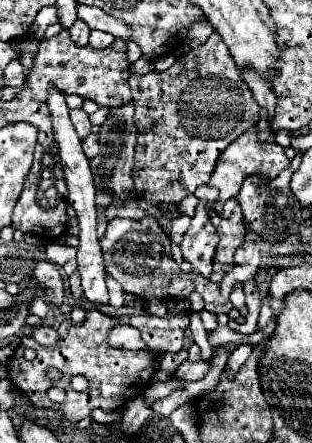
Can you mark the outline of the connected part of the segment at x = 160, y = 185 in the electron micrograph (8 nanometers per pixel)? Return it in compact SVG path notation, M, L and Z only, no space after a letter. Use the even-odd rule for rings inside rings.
M213 33L203 45L179 57L167 71L151 71L147 75L133 73L129 83L135 101L135 127L139 127L133 181L137 195L153 205L179 203L199 185L205 185L219 153L259 121L261 107L255 103L251 89L243 81L219 33Z

